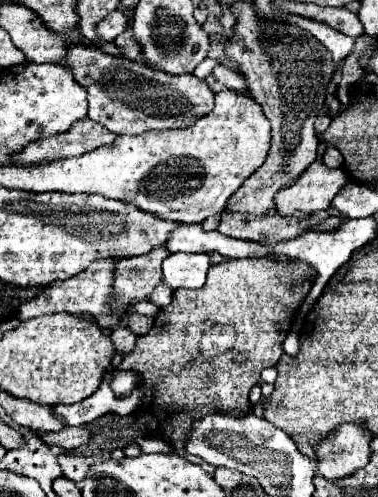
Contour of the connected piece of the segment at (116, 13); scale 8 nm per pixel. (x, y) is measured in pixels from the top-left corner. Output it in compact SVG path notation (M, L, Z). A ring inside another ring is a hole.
M117 8L113 12L109 12L99 24L97 24L97 34L105 40L105 42L113 42L123 30L127 28L127 18L125 14Z

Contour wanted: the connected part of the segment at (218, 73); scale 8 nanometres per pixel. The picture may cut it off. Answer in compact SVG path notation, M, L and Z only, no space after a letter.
M217 64L217 66L213 68L213 76L215 76L215 80L217 80L219 84L227 86L229 90L239 90L239 92L243 90L243 92L247 94L247 90L245 90L245 80L241 78L241 74L239 74L239 72L229 70L229 68L225 68L225 66Z

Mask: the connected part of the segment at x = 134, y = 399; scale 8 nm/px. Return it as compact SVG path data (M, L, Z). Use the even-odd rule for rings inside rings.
M105 374L101 388L93 396L77 402L77 404L53 406L53 412L57 416L61 416L67 426L85 426L105 414L119 414L119 416L133 414L139 406L141 396L143 396L141 390L135 390L127 398L113 396L113 392L109 388L109 374Z

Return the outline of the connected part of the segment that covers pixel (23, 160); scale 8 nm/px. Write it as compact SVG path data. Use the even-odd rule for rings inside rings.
M81 118L67 132L27 144L21 152L13 156L11 164L41 164L51 160L65 160L91 152L93 148L111 144L113 140L113 132L101 128L101 124L89 118Z

